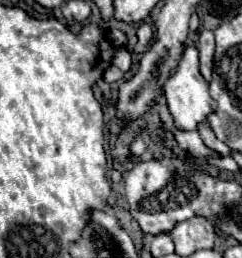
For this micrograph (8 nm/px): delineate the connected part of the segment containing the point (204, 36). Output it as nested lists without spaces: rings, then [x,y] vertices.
[[[203,29],[199,33],[197,49],[199,49],[199,59],[201,59],[201,75],[205,77],[205,81],[211,81],[211,73],[213,73],[213,53],[215,53],[213,31]]]

